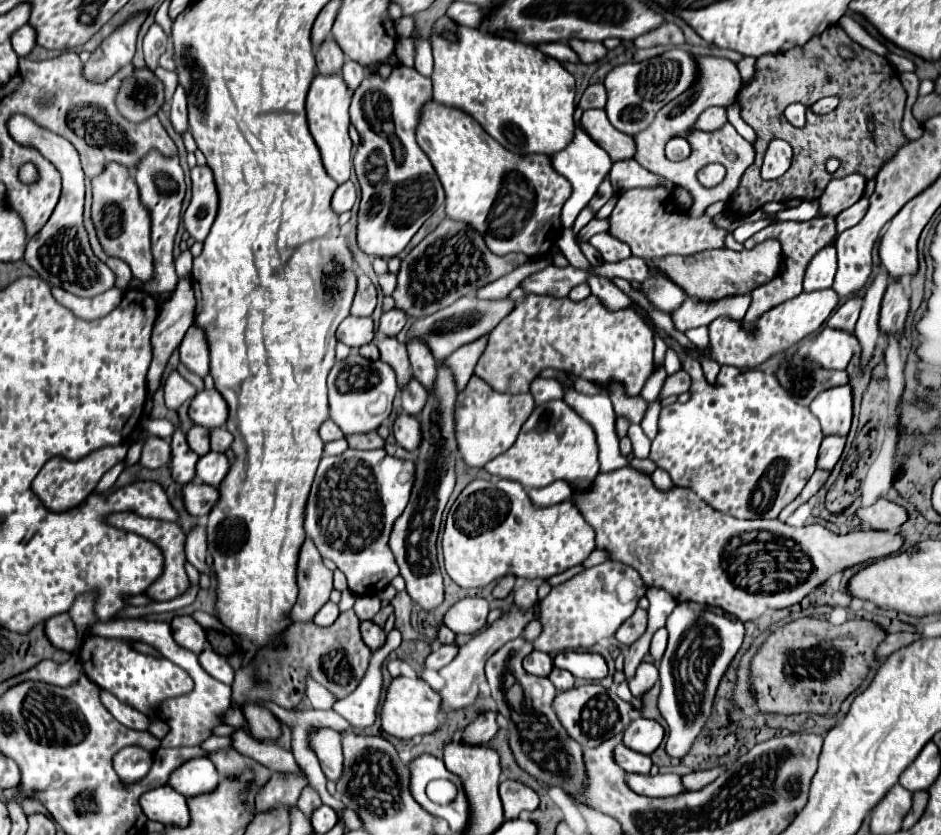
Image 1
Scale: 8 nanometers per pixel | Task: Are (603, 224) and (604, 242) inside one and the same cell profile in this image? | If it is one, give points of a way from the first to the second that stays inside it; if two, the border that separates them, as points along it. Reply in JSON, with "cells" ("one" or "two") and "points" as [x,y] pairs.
{"cells":"two","points":[[589,242],[589,239],[593,237],[593,235],[602,232],[609,232]]}

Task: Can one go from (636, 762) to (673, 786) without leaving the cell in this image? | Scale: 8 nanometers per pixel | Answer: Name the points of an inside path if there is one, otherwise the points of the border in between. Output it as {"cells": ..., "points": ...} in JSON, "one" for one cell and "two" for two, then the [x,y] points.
{"cells":"two","points":[[626,773],[636,773],[641,775],[648,775],[650,773],[653,773]]}

